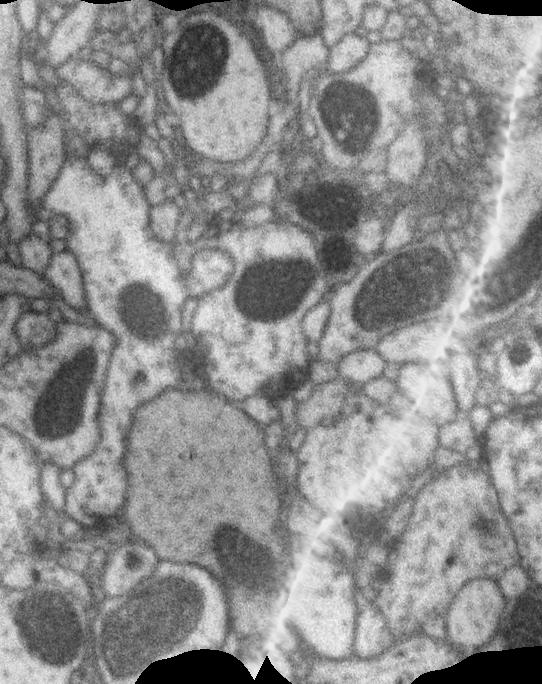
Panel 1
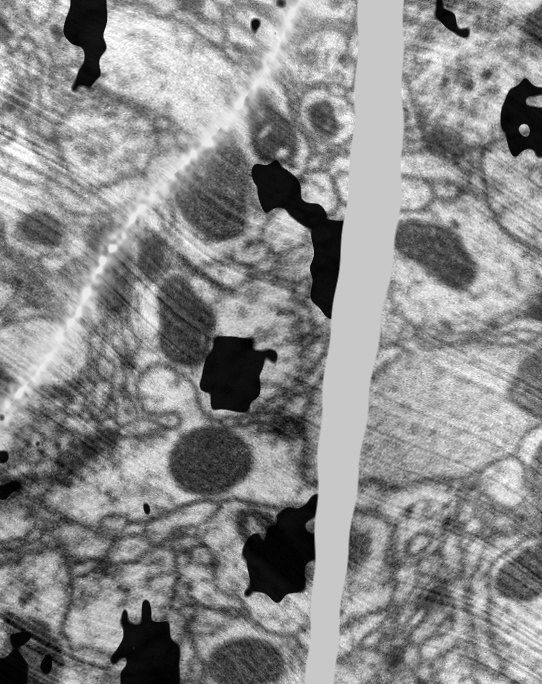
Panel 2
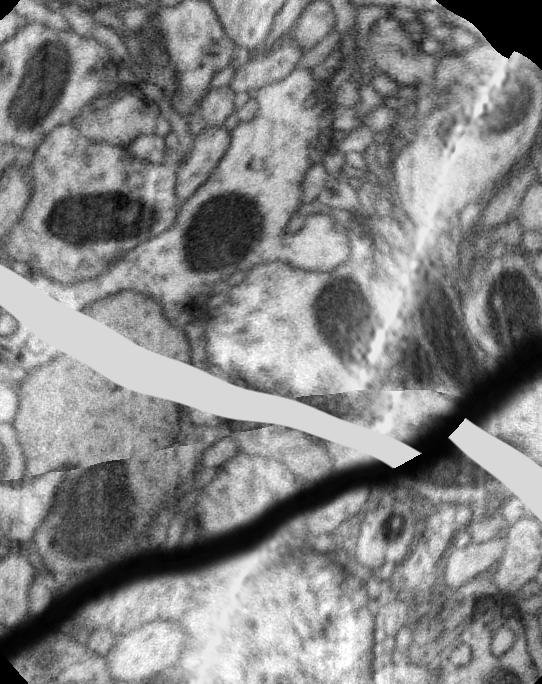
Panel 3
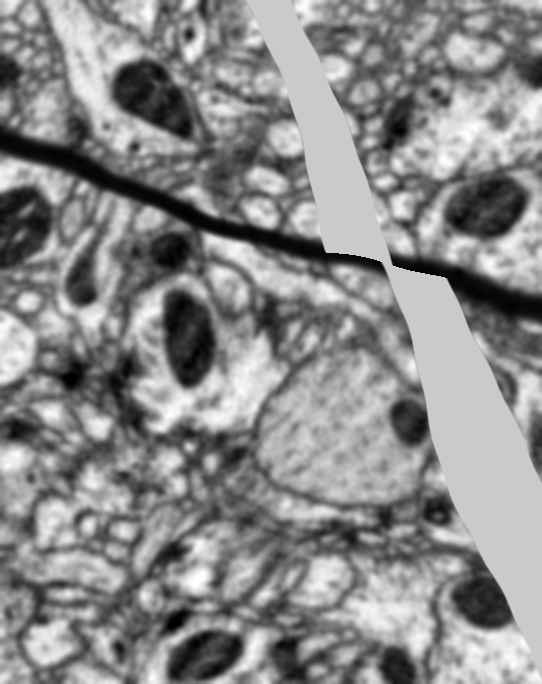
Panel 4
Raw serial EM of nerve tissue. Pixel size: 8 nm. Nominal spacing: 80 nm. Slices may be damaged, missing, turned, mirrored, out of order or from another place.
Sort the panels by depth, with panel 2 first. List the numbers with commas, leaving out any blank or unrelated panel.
2, 3, 1, 4

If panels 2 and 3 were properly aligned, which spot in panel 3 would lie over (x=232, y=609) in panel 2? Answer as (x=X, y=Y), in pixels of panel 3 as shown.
(x=88, y=112)

